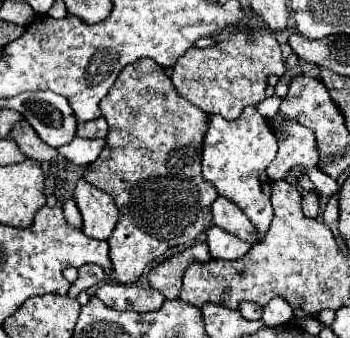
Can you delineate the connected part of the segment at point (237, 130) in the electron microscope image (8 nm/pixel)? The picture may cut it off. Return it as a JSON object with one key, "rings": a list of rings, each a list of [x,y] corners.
{"rings":[[[244,107],[238,119],[228,121],[220,115],[207,115],[208,133],[204,137],[202,151],[202,171],[208,181],[218,189],[220,195],[234,201],[256,227],[260,241],[266,237],[266,231],[272,223],[272,205],[270,205],[270,179],[266,167],[276,157],[276,137],[268,121],[256,111],[256,107]]]}

